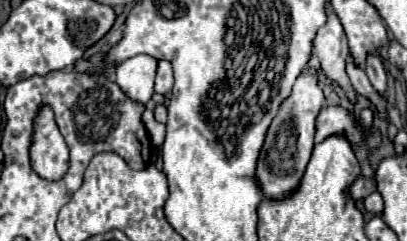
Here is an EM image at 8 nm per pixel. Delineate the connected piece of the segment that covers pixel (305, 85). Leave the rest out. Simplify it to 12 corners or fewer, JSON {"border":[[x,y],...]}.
{"border":[[305,69],[273,119],[257,181],[267,199],[297,189],[325,97]]}

